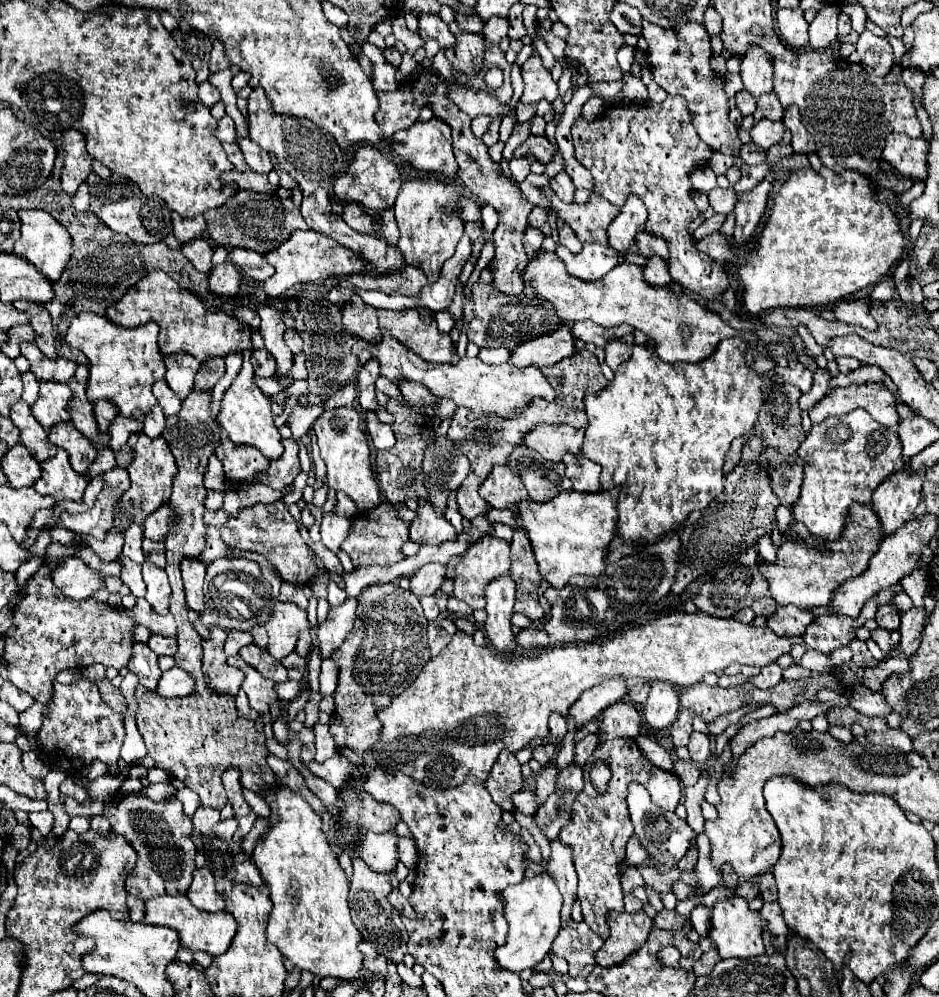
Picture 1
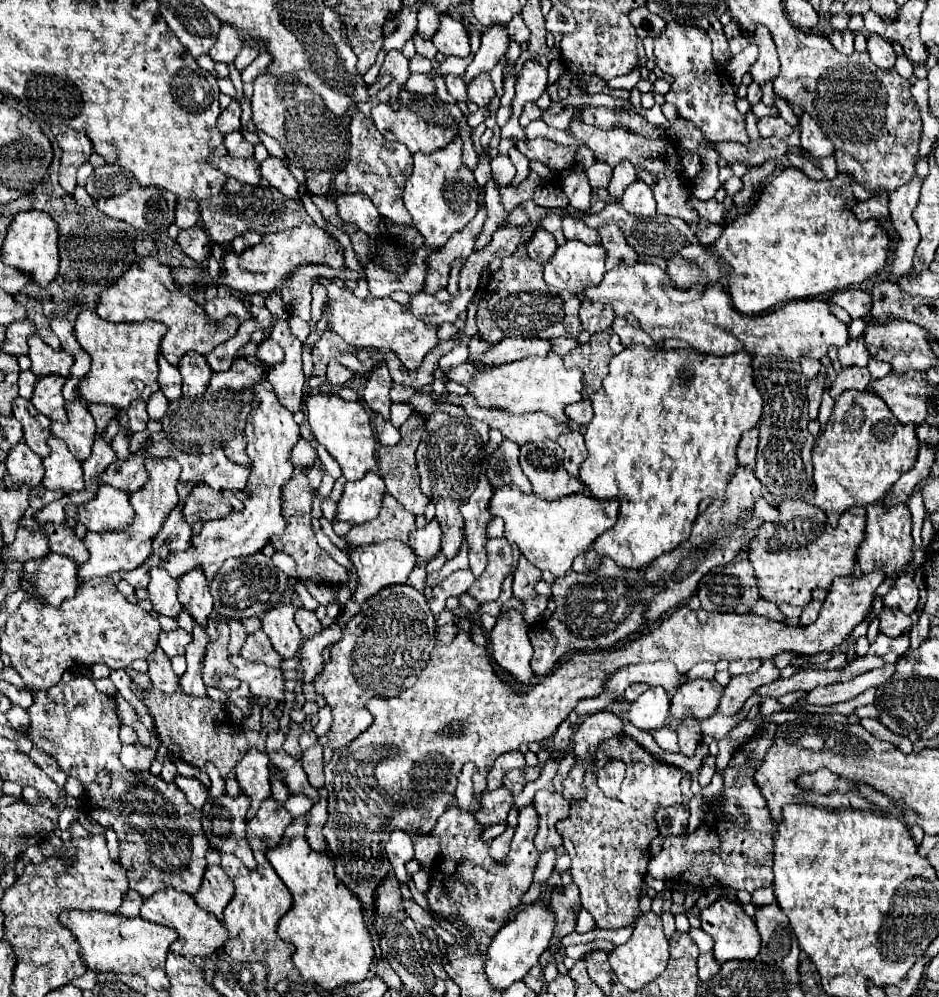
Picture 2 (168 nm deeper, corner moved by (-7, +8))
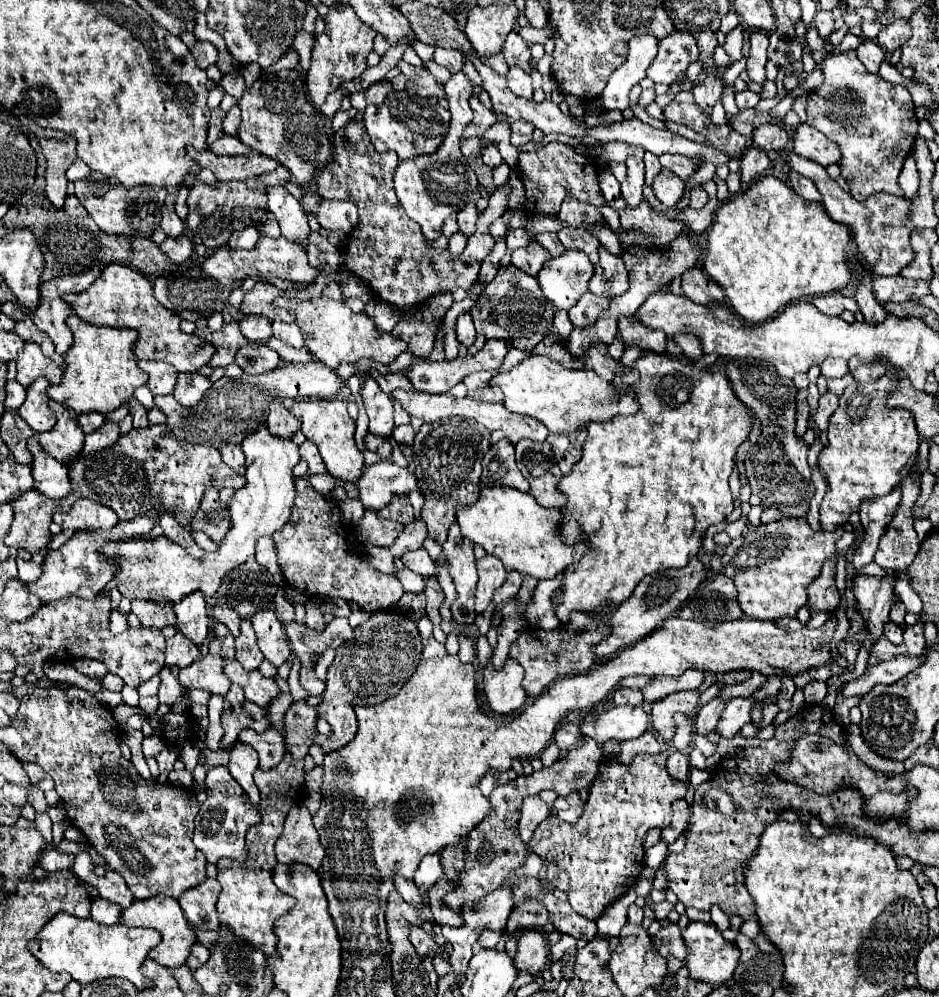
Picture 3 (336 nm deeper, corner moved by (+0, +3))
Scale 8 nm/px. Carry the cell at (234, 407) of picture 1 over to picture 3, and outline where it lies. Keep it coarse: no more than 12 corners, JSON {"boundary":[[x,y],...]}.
{"boundary":[[246,436],[246,486],[218,552],[196,560],[166,536],[108,542],[126,598],[214,596],[280,530],[298,444]]}

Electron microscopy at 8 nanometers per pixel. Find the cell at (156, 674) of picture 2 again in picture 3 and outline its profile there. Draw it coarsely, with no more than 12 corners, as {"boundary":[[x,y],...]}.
{"boundary":[[168,668],[160,672],[158,698],[176,704],[186,690]]}

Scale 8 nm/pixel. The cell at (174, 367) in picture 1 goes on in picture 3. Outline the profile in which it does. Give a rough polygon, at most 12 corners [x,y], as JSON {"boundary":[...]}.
{"boundary":[[178,374],[172,396],[194,408],[212,382],[200,374]]}

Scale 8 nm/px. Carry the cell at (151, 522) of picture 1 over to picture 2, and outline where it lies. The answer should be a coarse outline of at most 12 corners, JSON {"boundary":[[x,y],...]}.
{"boundary":[[195,485],[181,513],[189,525],[221,519],[231,503],[209,485]]}

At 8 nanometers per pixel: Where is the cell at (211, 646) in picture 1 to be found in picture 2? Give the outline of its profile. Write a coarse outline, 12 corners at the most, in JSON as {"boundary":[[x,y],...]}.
{"boundary":[[229,627],[207,645],[203,681],[225,693],[239,687],[229,659]]}

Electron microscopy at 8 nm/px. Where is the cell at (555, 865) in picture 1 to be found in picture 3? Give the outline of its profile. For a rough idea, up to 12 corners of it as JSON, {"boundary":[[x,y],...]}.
{"boundary":[[516,932],[516,970],[538,978],[550,956],[546,934]]}

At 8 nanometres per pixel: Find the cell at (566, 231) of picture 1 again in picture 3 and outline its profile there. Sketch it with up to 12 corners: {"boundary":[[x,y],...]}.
{"boundary":[[562,228],[566,250],[580,250],[598,262],[600,242],[582,228]]}

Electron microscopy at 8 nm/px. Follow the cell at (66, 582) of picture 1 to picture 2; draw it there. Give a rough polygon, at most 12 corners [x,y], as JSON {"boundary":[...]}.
{"boundary":[[49,553],[25,563],[21,589],[51,605],[81,585],[73,559]]}

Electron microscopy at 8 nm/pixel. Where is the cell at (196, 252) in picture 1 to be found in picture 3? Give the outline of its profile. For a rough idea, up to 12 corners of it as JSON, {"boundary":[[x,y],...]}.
{"boundary":[[186,236],[166,238],[160,250],[176,264],[192,256]]}

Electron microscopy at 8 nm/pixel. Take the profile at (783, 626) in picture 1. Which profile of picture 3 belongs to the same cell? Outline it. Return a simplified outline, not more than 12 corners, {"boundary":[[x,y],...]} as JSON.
{"boundary":[[836,558],[808,586],[812,612],[836,610]]}

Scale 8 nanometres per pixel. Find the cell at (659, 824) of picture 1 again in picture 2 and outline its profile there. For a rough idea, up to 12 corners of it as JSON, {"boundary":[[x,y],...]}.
{"boundary":[[683,803],[666,809],[669,827],[663,835],[679,836],[686,830],[689,807]]}

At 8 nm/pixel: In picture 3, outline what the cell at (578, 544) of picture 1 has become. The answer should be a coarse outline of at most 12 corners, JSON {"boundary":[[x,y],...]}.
{"boundary":[[506,486],[458,504],[456,524],[508,572],[554,578],[582,558],[560,510]]}

